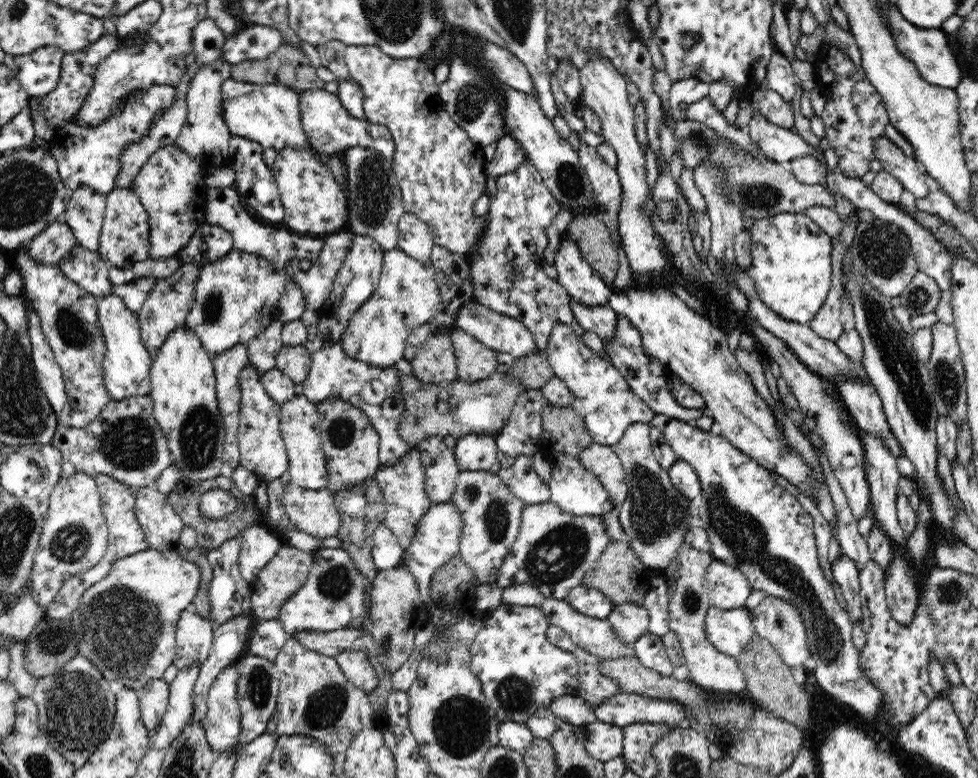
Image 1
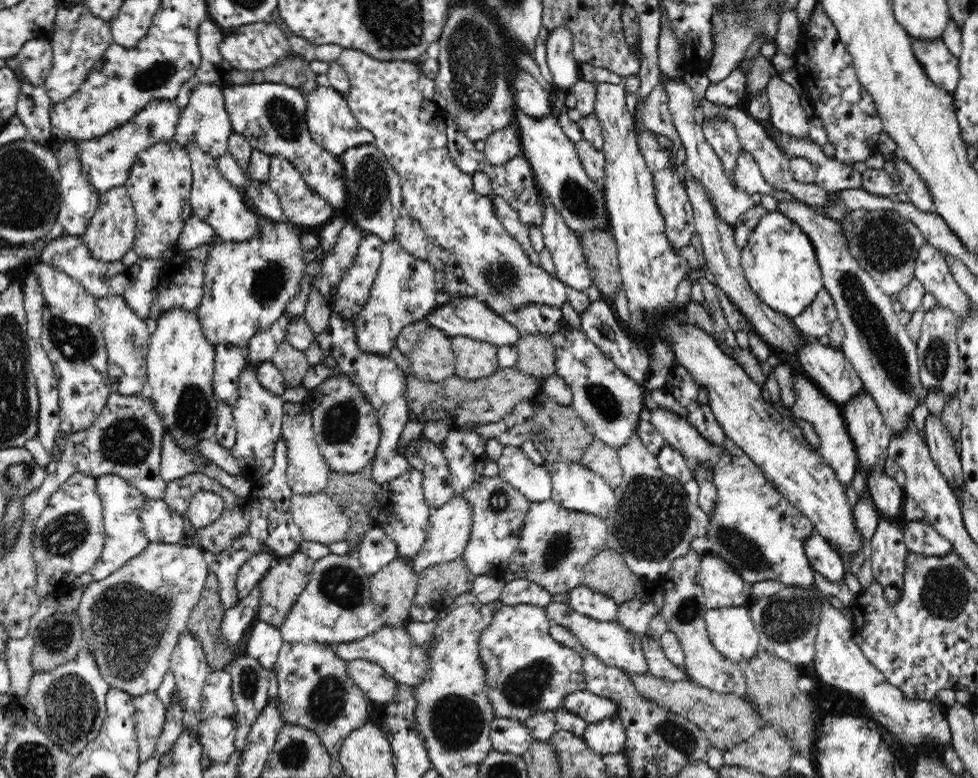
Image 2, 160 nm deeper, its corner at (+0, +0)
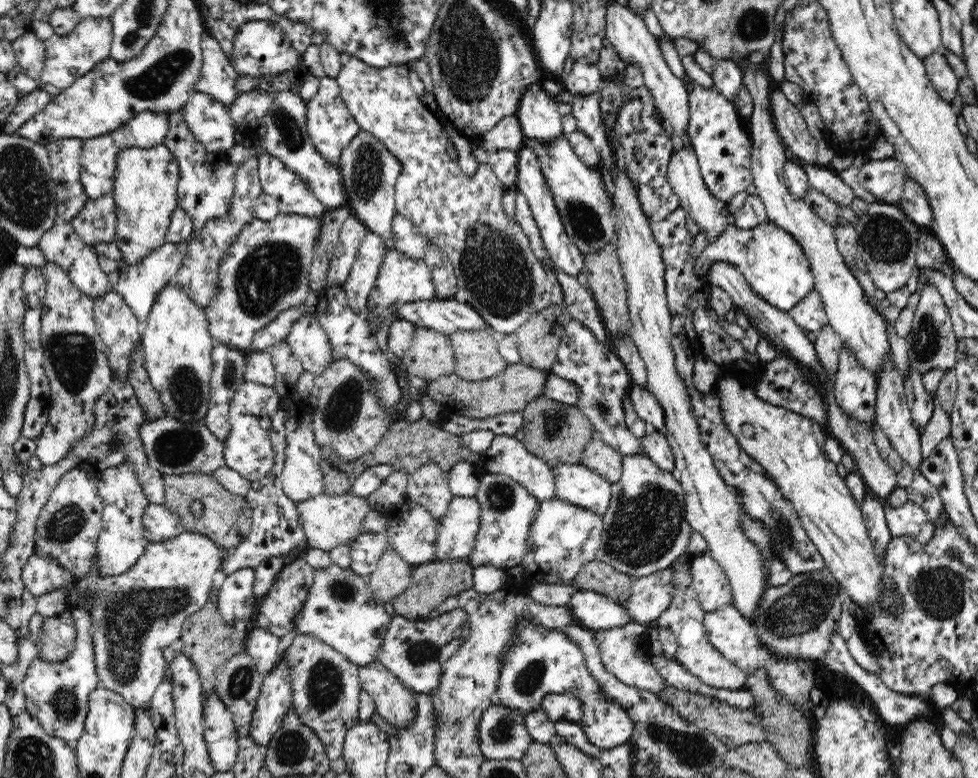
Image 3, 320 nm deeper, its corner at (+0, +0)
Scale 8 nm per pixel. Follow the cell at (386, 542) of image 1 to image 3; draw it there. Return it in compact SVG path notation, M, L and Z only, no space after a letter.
M361 532L352 542L350 547L350 569L365 578L377 566L378 558L389 546L385 533Z

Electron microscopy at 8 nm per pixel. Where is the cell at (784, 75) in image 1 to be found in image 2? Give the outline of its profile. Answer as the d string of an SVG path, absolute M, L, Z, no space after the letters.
M778 74L774 75L770 82L766 85L763 92L768 97L768 104L770 105L770 118L768 119L772 127L776 131L780 131L782 135L788 135L798 140L806 139L809 136L809 112L807 112L800 99L800 94L796 93L794 88L784 82L784 80L778 77Z

